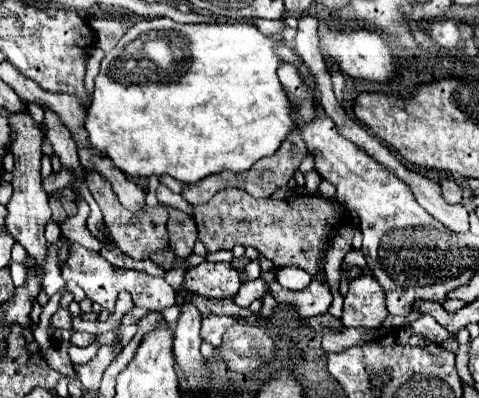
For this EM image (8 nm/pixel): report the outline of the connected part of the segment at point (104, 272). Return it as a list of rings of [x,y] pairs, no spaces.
[[[68,240],[60,250],[60,270],[62,270],[64,280],[74,280],[92,302],[98,302],[102,308],[106,308],[110,312],[114,312],[116,298],[122,290],[128,290],[132,294],[134,304],[140,308],[146,308],[146,310],[164,310],[164,308],[170,308],[176,304],[176,290],[172,290],[166,280],[154,278],[140,270],[116,270],[98,252],[86,250],[84,246],[72,244]]]

